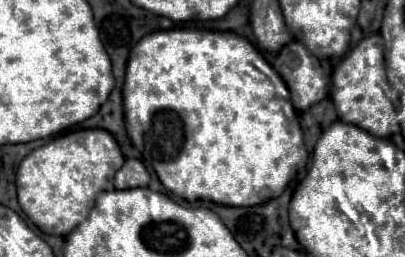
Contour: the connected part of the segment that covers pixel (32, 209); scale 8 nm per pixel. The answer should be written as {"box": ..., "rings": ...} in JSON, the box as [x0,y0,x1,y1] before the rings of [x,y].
{"box":[16,129,124,235],"rings":[[[78,129],[60,135],[28,153],[20,163],[16,173],[18,203],[36,227],[68,235],[86,221],[96,195],[114,189],[114,173],[123,164],[124,156],[116,139],[104,129]]]}

